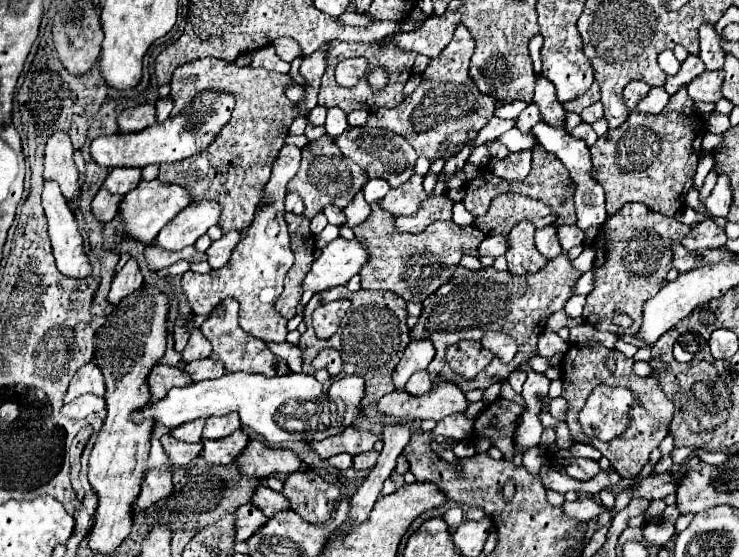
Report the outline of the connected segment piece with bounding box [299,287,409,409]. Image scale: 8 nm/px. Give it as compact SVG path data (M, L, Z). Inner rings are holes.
M333 287L329 291L323 293L315 293L311 297L311 301L305 307L305 315L303 321L307 325L307 331L301 335L299 341L299 349L301 349L301 357L303 357L303 371L311 373L311 361L315 359L315 355L325 349L325 347L333 347L341 353L343 357L343 371L339 373L339 377L347 377L347 375L359 375L365 379L365 397L363 397L363 409L367 409L369 405L375 405L383 395L395 391L393 383L391 383L391 371L395 369L395 365L399 363L399 359L403 357L407 345L409 345L409 327L407 327L407 309L405 309L405 301L401 297L395 297L395 293L383 293L383 291L369 291L369 289L359 289L359 291L349 291L347 287ZM333 299L351 299L353 301L353 345L331 345L329 341L319 341L315 337L312 327L312 314L315 307L333 301Z

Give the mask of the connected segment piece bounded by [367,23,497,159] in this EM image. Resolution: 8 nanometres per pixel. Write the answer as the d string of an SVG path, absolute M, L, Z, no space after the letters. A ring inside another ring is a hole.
M463 23L457 25L449 45L443 47L439 57L429 61L427 69L421 75L423 79L415 95L405 99L403 105L397 105L395 109L381 107L371 111L367 125L395 131L397 135L405 137L411 143L411 147L419 153L419 157L449 157L451 149L457 149L463 143L467 143L469 131L479 131L481 127L485 127L485 123L493 117L497 105L493 97L479 93L479 89L475 89L475 83L469 77L469 59L473 49L475 41L471 39L467 27ZM445 141L449 141L449 145L443 151Z

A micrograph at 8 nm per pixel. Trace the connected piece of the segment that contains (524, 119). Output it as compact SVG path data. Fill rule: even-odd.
M529 103L525 111L521 111L521 115L517 117L517 127L521 129L521 133L529 131L533 125L537 125L539 121L543 121L543 117L539 117L539 107L535 103Z

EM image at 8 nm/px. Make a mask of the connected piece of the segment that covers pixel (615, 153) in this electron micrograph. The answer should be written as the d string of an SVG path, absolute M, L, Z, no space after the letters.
M681 87L669 99L663 113L645 115L633 111L623 125L609 129L603 137L599 137L595 145L589 147L593 161L591 175L605 189L607 213L617 213L621 205L637 201L667 217L675 215L685 205L687 183L689 187L693 183L703 135L705 121L693 111L693 101L689 99L687 89Z

